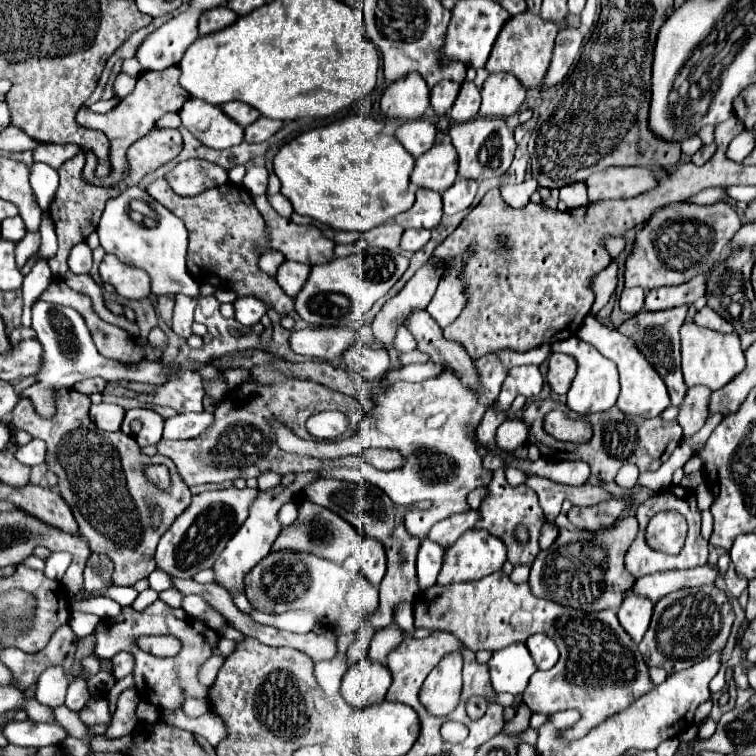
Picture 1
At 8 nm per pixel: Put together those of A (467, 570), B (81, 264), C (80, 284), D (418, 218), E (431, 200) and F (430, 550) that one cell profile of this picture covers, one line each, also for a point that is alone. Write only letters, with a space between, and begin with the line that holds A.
A
B
C
D E
F

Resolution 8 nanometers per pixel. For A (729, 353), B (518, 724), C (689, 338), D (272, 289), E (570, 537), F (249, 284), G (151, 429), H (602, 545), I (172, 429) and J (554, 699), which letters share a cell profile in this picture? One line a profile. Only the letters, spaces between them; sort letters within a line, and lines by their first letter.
A C
B
D F
E H
G
I
J

